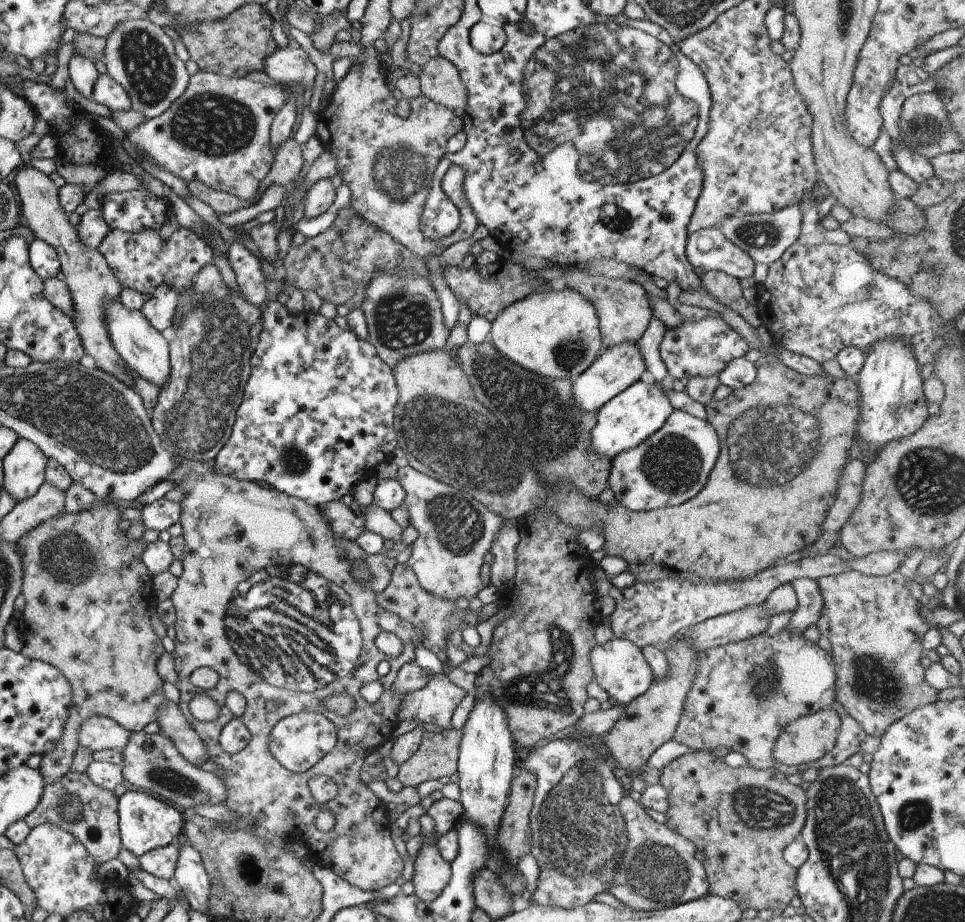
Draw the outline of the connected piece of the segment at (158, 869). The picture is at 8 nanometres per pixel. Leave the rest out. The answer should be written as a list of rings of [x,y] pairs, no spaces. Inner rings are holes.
[[[169,844],[137,857],[138,868],[154,877],[169,881],[175,869],[179,846],[180,844]]]

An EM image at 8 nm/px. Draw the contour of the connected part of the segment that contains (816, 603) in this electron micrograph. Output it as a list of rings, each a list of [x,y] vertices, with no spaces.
[[[795,578],[788,583],[794,590],[798,603],[797,612],[791,614],[784,627],[787,633],[803,633],[808,626],[814,624],[820,616],[822,601],[818,586],[812,579]]]

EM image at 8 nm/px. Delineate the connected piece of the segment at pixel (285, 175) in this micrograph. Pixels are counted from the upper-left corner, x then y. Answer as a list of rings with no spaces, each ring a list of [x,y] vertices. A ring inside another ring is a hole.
[[[291,137],[285,142],[281,142],[272,155],[273,162],[270,170],[265,178],[259,182],[259,195],[270,185],[278,184],[284,188],[293,185],[293,181],[297,179],[303,164],[301,158],[300,144],[297,144]]]

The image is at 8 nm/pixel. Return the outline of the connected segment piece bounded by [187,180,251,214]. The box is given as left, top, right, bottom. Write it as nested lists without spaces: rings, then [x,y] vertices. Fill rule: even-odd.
[[[189,180],[187,188],[192,196],[207,204],[216,214],[227,214],[251,205],[251,202],[239,200],[227,192],[213,190],[213,188],[197,182],[197,180]]]

